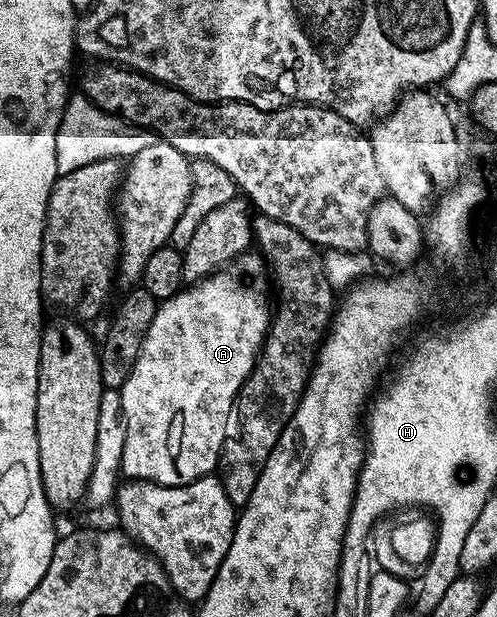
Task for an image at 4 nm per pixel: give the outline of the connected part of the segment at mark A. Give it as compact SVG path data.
M249 250L238 256L232 264L226 264L224 268L212 272L204 280L182 287L180 292L158 303L157 313L151 322L151 330L147 330L147 338L143 338L143 346L135 362L135 370L131 370L131 378L127 378L127 382L119 389L127 426L127 442L123 442L121 471L129 480L149 480L153 484L179 488L182 484L190 484L192 480L200 480L202 476L210 475L218 467L221 447L224 446L225 438L231 432L231 417L235 412L237 396L241 393L241 387L244 386L247 377L253 373L253 367L257 365L257 357L261 354L261 347L265 344L265 335L269 332L271 296L269 300L268 294L265 293L268 288L270 291L266 261L256 251Z

